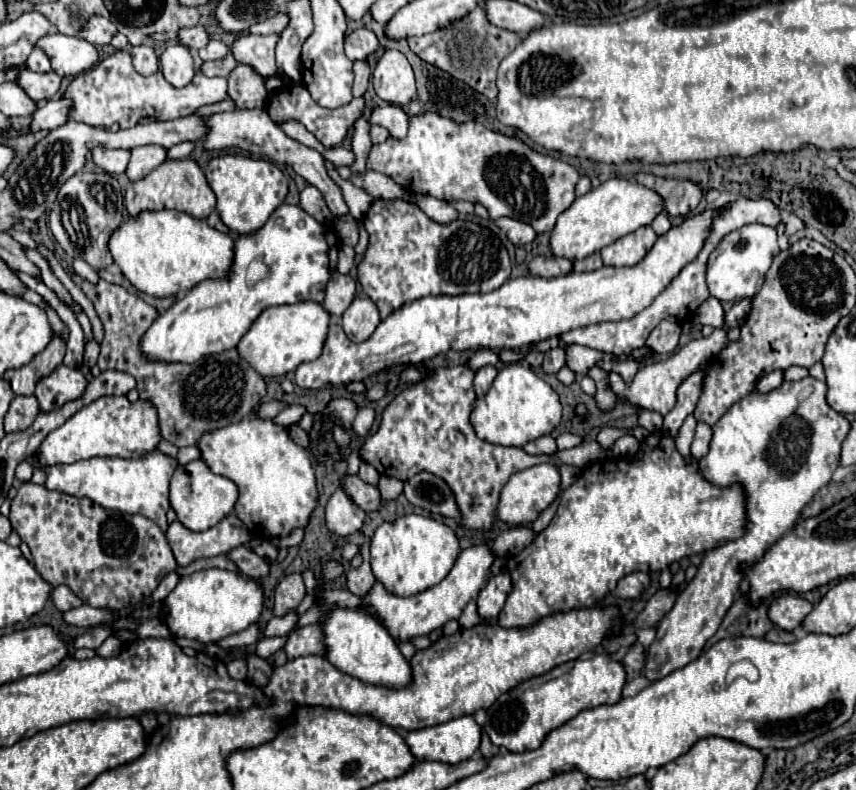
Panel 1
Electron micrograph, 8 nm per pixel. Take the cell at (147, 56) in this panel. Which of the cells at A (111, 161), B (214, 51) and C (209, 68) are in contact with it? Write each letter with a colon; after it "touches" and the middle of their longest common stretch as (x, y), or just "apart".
A: apart
B: apart
C: apart

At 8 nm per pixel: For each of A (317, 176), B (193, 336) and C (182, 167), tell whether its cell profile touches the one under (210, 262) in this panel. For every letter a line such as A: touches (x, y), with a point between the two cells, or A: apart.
A: apart
B: touches (215, 278)
C: touches (170, 209)

